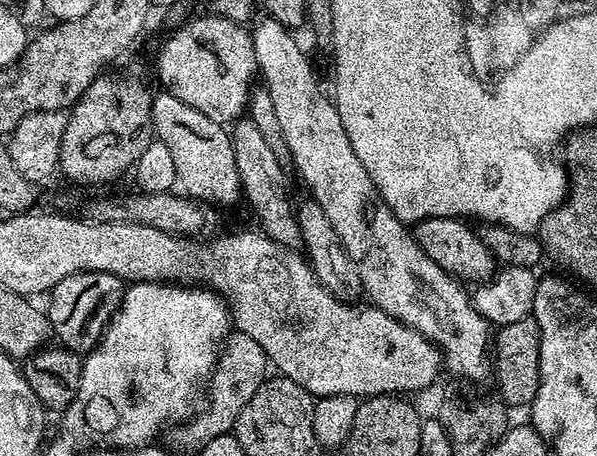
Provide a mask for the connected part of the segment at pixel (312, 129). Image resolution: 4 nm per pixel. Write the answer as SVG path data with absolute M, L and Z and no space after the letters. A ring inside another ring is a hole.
M261 16L256 19L251 33L259 78L269 90L272 103L275 104L276 118L290 148L292 169L297 169L298 176L305 181L305 186L309 189L308 197L314 198L319 208L327 212L327 220L331 220L331 228L335 228L343 248L347 248L347 256L355 260L361 289L366 295L369 293L368 301L435 343L441 352L444 369L450 370L455 377L466 378L469 382L481 382L485 377L488 379L491 374L491 324L473 307L470 291L465 291L458 279L439 268L439 264L435 264L435 260L431 260L431 256L427 256L427 252L419 248L419 244L413 239L412 229L399 221L395 212L391 212L391 208L375 188L371 176L367 176L367 168L359 164L359 156L355 156L355 148L351 148L351 140L347 140L343 120L339 120L336 101L321 91L308 56L293 39L294 31L280 26L274 18Z

